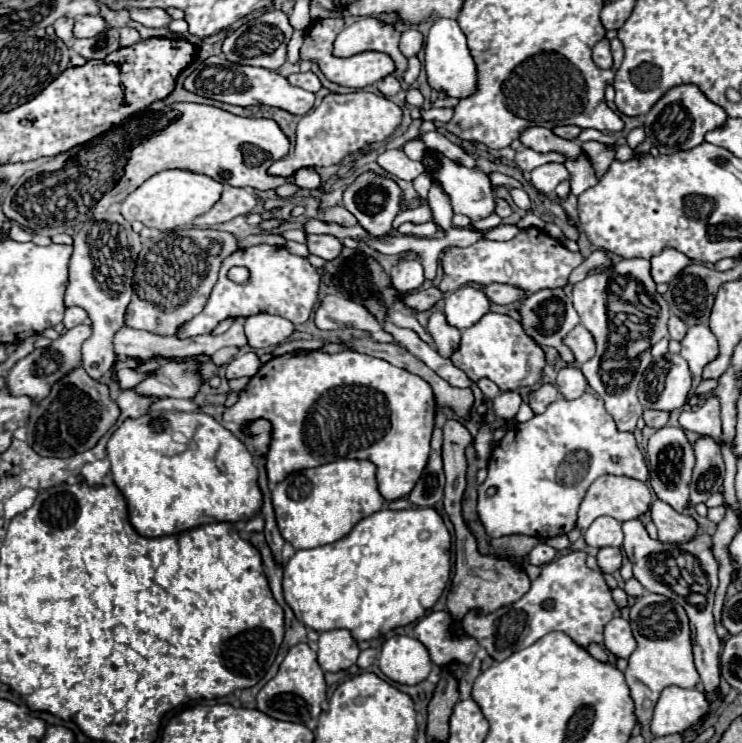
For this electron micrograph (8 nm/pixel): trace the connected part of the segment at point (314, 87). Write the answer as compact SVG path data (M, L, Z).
M308 71L308 73L296 73L296 75L288 75L286 77L288 79L288 83L290 85L294 85L294 87L302 87L302 89L306 89L306 91L318 91L318 89L322 89L322 83L320 83L320 79L312 73L312 71Z

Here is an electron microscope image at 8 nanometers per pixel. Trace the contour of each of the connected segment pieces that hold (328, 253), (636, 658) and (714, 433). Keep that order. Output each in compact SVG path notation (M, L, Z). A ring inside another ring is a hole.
M306 235L306 247L312 255L318 255L326 261L340 255L342 241L334 239L332 235Z
M644 593L630 605L630 625L638 647L628 657L628 669L624 671L624 677L632 691L636 719L640 725L646 725L652 719L652 709L664 687L678 685L690 689L696 687L700 677L694 667L688 617L682 605L674 605L674 601L664 595Z
M708 397L704 405L692 407L682 411L680 425L688 431L694 431L698 435L708 435L716 439L720 435L720 405L716 397Z

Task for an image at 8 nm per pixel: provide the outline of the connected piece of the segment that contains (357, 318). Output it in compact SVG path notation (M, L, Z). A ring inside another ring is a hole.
M326 295L316 313L314 323L318 329L340 329L340 327L356 327L362 331L368 331L374 341L388 341L394 343L394 339L380 329L380 323L366 311L366 307L338 297L338 295Z

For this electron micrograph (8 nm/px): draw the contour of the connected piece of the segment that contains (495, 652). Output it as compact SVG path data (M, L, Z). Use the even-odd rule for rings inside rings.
M570 551L546 565L536 579L532 579L530 591L520 597L516 603L504 605L488 615L472 609L462 619L462 629L474 637L492 659L502 661L514 651L530 647L542 635L550 631L562 631L572 637L578 645L588 647L588 643L602 643L604 625L614 617L618 605L612 599L610 587L604 581L604 575L596 569L586 567L584 551Z

